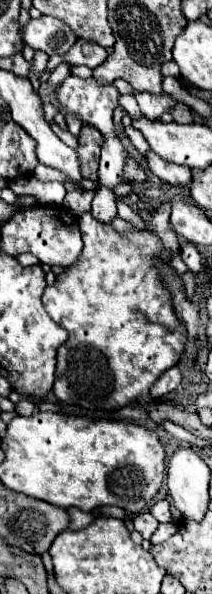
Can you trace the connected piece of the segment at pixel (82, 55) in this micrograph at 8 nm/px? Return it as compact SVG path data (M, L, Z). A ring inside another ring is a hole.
M76 40L76 44L64 56L52 55L47 63L46 72L52 72L61 62L70 66L96 68L106 60L106 50L88 40Z

